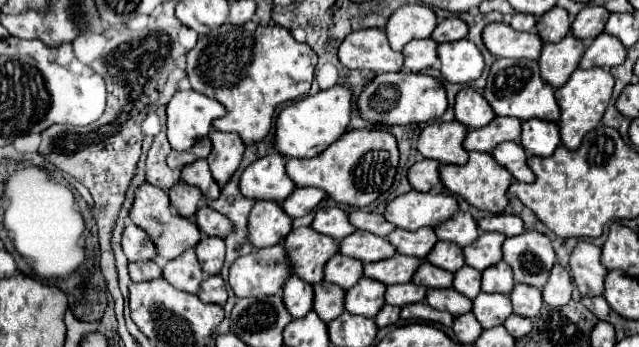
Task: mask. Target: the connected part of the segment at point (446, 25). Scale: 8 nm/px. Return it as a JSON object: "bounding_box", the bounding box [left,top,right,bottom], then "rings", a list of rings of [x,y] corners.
{"bounding_box":[432,17,466,43],"rings":[[[448,17],[444,19],[432,33],[432,39],[436,43],[446,43],[446,41],[460,41],[466,37],[466,23],[462,23],[460,17]]]}

